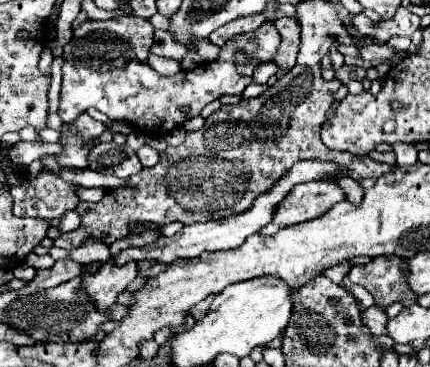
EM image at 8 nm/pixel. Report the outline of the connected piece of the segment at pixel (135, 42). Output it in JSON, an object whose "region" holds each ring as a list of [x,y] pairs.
{"region":[[[116,17],[110,21],[86,21],[76,29],[76,37],[64,45],[64,77],[62,77],[59,115],[63,123],[74,121],[80,114],[96,107],[104,115],[110,117],[110,121],[128,121],[136,129],[148,131],[154,135],[162,125],[164,133],[180,127],[186,119],[200,115],[206,103],[220,99],[222,95],[236,95],[242,93],[252,79],[240,77],[234,67],[234,51],[238,49],[238,43],[234,43],[234,37],[226,41],[226,45],[220,51],[220,57],[216,61],[206,63],[206,67],[194,67],[190,71],[180,71],[174,77],[162,77],[148,65],[148,51],[154,43],[154,29],[152,25],[142,17]]]}

